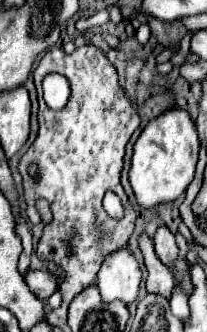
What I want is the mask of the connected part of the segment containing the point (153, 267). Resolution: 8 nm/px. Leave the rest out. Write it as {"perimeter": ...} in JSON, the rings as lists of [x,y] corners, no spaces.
{"perimeter":[[[142,234],[140,236],[140,248],[142,248],[142,254],[144,254],[144,262],[146,262],[146,268],[148,268],[148,278],[146,278],[146,288],[148,292],[156,292],[156,294],[162,294],[170,300],[170,294],[172,294],[172,288],[174,288],[174,276],[170,272],[168,266],[164,266],[156,252],[154,252],[154,244],[152,240],[148,238],[148,234]]]}

